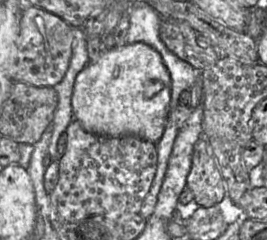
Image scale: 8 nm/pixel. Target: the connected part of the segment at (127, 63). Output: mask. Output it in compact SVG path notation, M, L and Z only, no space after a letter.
M143 42L103 50L100 57L77 75L72 95L74 120L92 134L107 137L136 136L157 144L168 118L171 100L171 78L161 55Z

